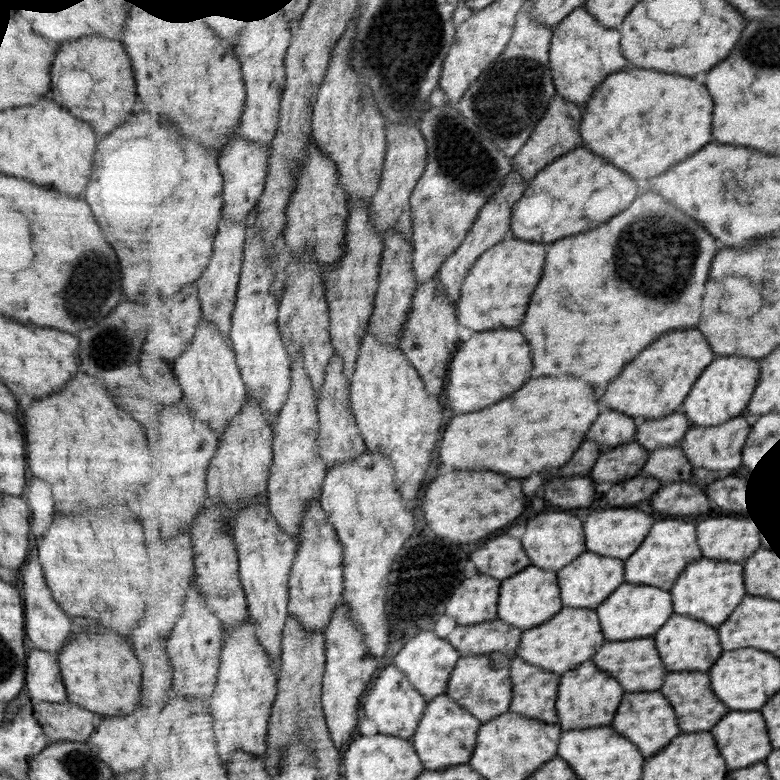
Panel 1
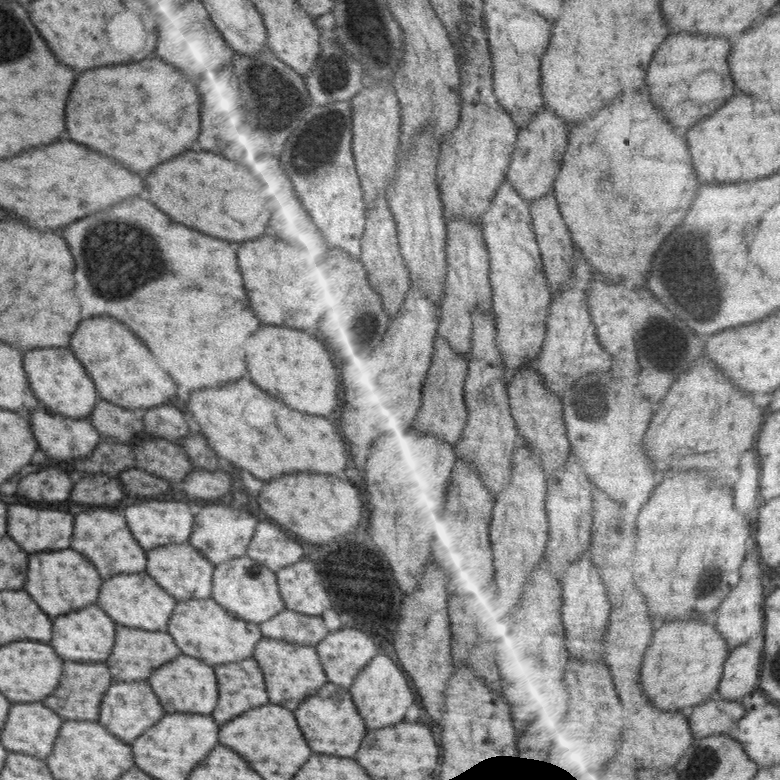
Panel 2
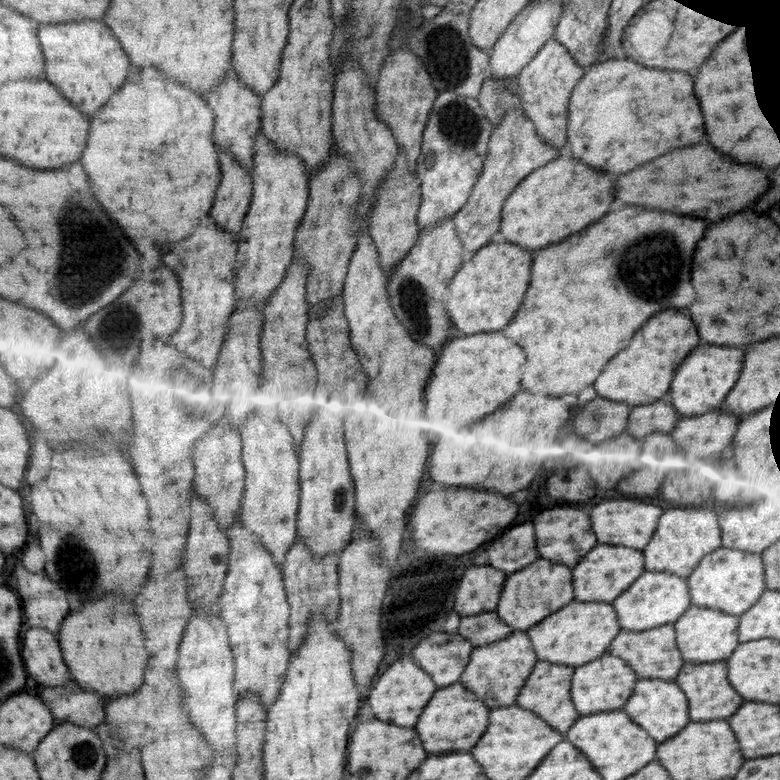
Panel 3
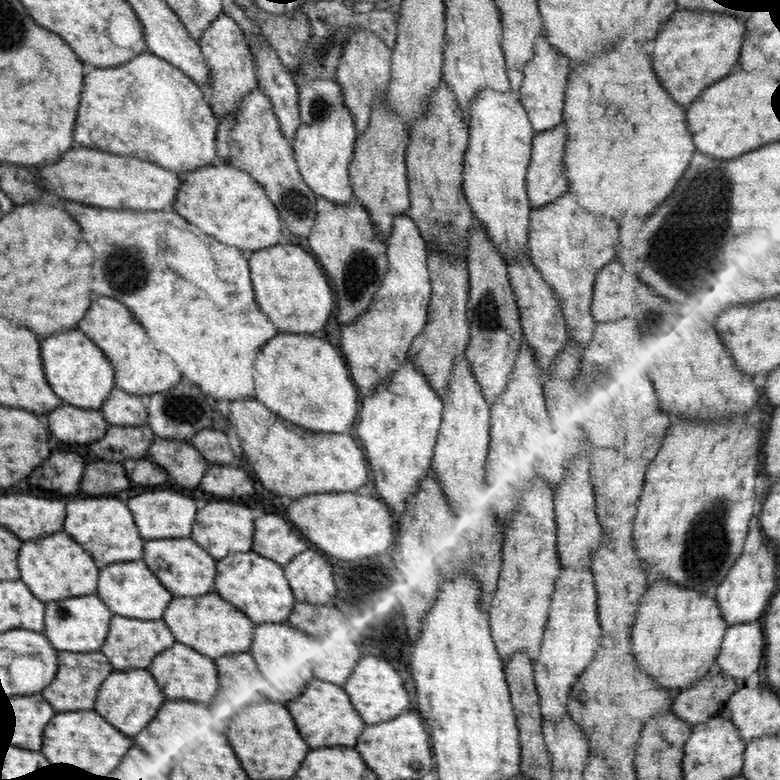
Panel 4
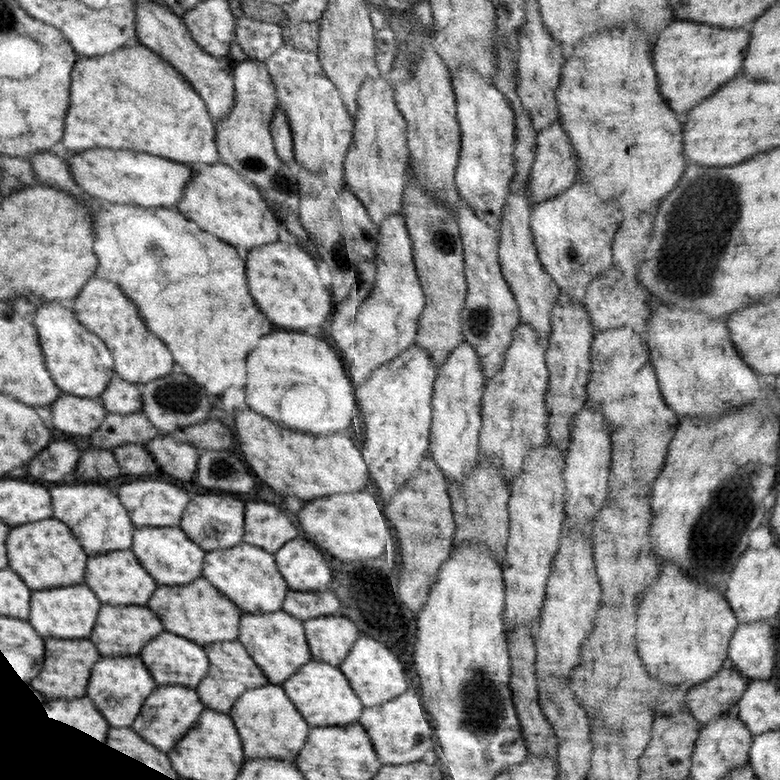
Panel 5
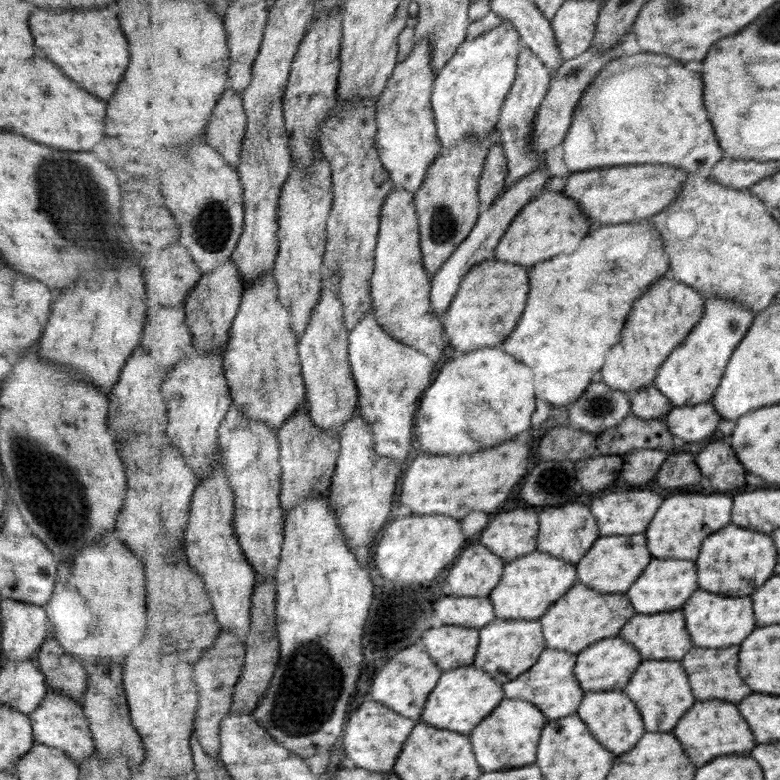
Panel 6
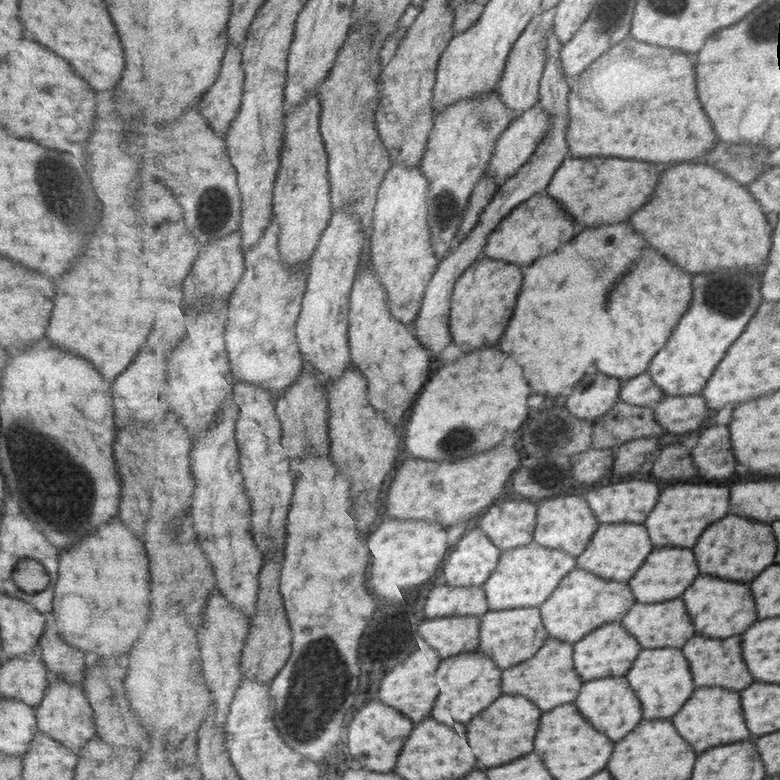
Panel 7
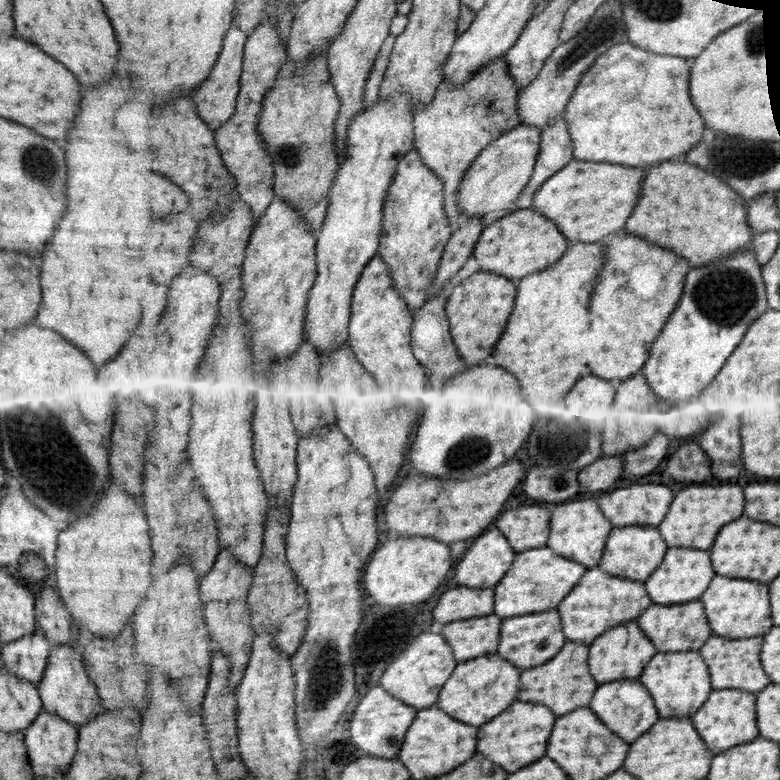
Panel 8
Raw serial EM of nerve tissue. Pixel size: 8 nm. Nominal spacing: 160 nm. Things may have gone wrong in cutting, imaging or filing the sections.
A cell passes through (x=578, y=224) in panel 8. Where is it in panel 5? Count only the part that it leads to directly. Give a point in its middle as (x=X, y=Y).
(x=125, y=179)

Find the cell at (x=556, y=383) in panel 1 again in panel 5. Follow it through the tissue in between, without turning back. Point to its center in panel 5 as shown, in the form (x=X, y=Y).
(x=308, y=467)

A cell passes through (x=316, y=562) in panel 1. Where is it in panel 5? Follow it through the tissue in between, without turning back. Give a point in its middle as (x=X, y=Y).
(x=455, y=402)

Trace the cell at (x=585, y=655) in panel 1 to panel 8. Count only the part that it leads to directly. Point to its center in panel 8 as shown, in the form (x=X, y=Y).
(x=604, y=601)

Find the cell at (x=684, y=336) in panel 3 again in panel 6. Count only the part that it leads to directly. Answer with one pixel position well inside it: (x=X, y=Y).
(x=662, y=321)

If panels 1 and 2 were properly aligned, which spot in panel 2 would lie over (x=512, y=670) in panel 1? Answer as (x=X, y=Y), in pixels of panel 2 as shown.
(x=265, y=666)

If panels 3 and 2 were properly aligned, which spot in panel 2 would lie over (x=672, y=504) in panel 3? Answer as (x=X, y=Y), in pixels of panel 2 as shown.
(x=111, y=499)

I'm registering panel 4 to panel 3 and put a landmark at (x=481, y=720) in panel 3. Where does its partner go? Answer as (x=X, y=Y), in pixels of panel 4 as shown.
(x=300, y=722)

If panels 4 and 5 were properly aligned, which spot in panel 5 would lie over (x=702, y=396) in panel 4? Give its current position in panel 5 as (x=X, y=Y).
(x=709, y=403)

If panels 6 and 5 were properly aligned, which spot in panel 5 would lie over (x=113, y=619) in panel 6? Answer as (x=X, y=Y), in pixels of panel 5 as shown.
(x=669, y=630)

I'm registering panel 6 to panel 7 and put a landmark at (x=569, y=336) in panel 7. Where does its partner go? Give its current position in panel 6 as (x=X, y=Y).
(x=573, y=343)

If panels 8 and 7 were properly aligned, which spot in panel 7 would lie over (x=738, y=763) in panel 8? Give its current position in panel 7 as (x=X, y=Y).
(x=727, y=756)

